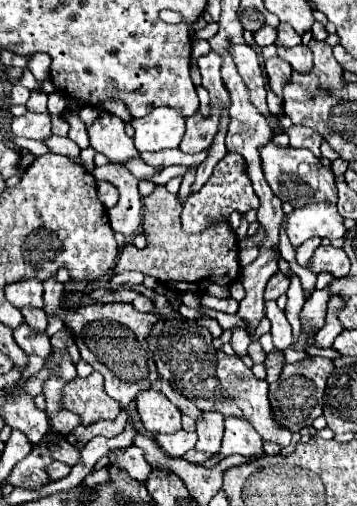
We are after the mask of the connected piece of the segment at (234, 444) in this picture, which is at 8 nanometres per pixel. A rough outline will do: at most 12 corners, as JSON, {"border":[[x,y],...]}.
{"border":[[225,417],[219,455],[200,465],[213,467],[227,455],[253,457],[263,439],[251,423]]}

